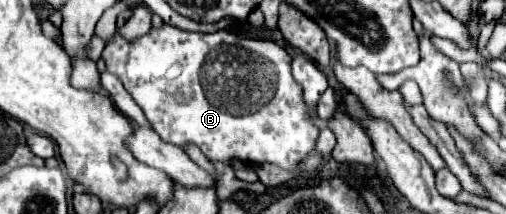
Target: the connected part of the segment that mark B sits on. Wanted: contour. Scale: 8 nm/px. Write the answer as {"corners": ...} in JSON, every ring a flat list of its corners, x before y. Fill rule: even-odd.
{"corners":[[164,25,160,29,152,29,148,31,144,37,136,39,134,43,126,43,126,39,122,39,120,35,114,37,114,41,110,45,106,45,104,49,104,61,106,61,106,69,110,73,114,73,124,89,132,95,132,99,140,105,140,109,144,111,144,115,148,117,148,121,152,123,154,131,168,143,184,147,186,143,194,143,200,147,200,151,210,159,210,161,222,161,222,163,230,163,232,159,238,159,242,163,276,163,284,169,294,169,300,161,304,161,304,171,312,173,320,167,322,157,318,153,314,153,314,145,316,145,316,137,318,137,318,129,314,129,314,125,310,125,310,119,306,117,306,105,302,101,302,91,298,87,298,83,294,81,292,73,290,73,290,61,292,57,276,43,272,41,260,41,260,39,248,39,248,37,240,37,232,31,216,31,216,33,192,33,192,31,184,31,172,25]]}

